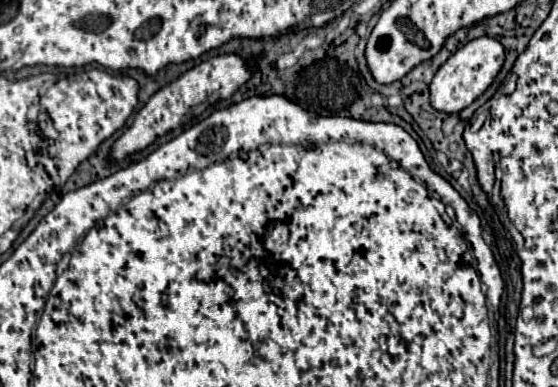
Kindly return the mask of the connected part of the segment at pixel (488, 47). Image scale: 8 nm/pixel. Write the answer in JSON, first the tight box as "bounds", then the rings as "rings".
{"bounds":[429,36,505,114],"rings":[[[483,36],[483,38],[475,38],[475,40],[467,42],[433,76],[433,80],[429,84],[431,106],[435,110],[447,112],[447,114],[461,112],[491,86],[491,82],[495,80],[495,76],[499,74],[499,70],[503,66],[503,60],[505,60],[503,46],[495,38]]]}

